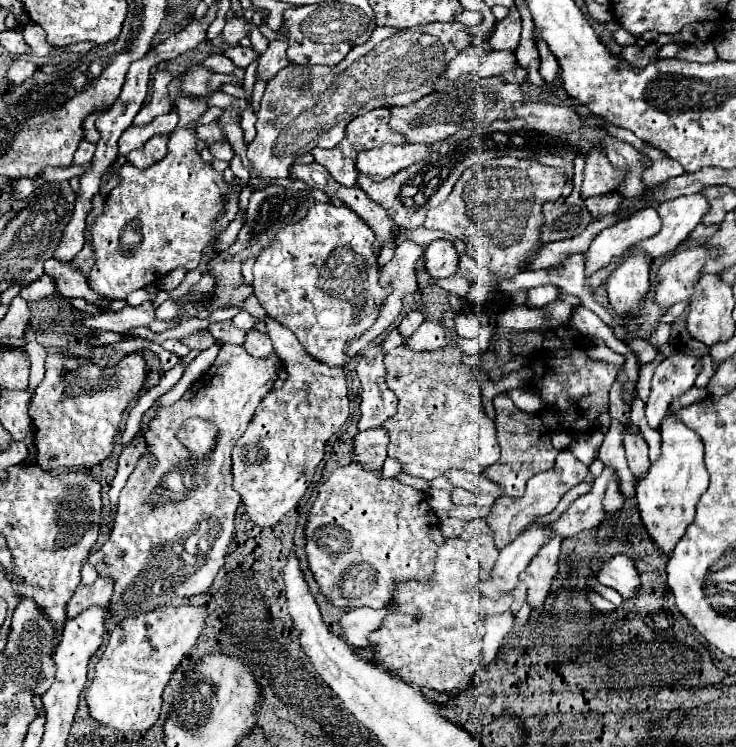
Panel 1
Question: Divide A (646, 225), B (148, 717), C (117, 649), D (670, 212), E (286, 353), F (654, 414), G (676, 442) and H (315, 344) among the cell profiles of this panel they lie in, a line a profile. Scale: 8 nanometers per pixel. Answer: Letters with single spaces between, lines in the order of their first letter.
A
B C
D
E
F
G
H

